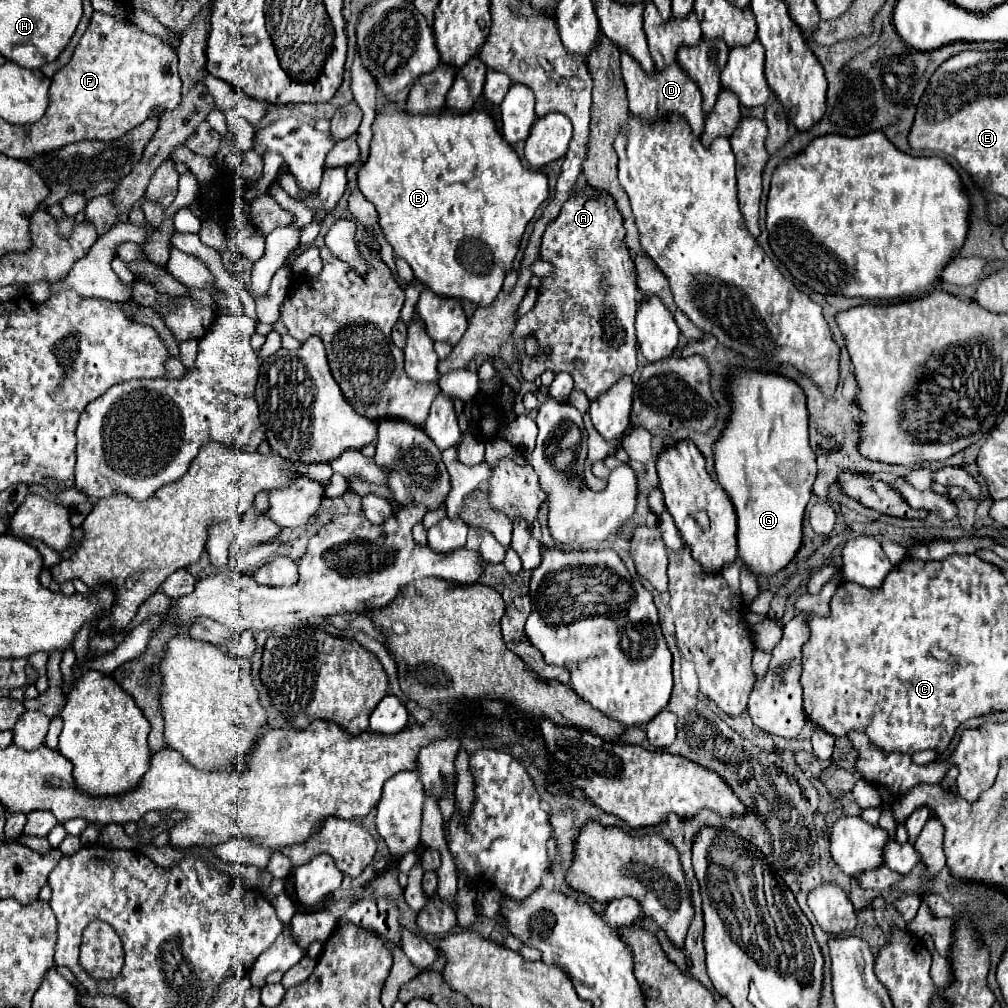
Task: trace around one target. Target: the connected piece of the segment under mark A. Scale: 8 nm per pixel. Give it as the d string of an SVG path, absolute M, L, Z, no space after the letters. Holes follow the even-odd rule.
M593 186L573 192L561 206L559 216L547 224L539 256L553 264L553 274L541 278L535 308L521 316L511 332L519 348L517 358L525 380L533 382L545 370L555 374L569 372L575 378L575 390L585 392L593 402L623 376L635 374L637 276L633 254L623 238L623 216L615 200ZM529 336L537 340L537 356L525 352L525 340Z

